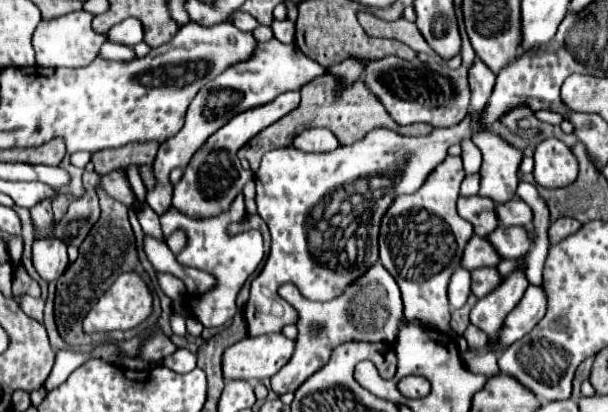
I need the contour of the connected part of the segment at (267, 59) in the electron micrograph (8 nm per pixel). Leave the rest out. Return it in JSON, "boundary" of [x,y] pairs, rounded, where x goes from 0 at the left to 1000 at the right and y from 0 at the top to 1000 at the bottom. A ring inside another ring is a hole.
{"boundary":[[[457,95],[438,100],[438,104],[424,104],[421,129],[411,148],[405,153],[391,153],[375,163],[365,182],[359,182],[352,197],[345,197],[339,211],[332,211],[326,221],[326,231],[319,235],[319,245],[309,260],[306,274],[306,299],[303,308],[280,337],[273,337],[263,352],[263,367],[253,386],[253,420],[257,434],[263,439],[260,454],[253,464],[247,464],[240,473],[240,493],[263,522],[270,517],[270,507],[283,502],[283,449],[276,449],[276,425],[286,405],[306,405],[309,391],[316,386],[316,376],[329,362],[329,352],[349,328],[355,323],[365,303],[372,303],[385,279],[424,260],[424,255],[438,255],[444,250],[454,231],[467,226],[467,221],[487,221],[497,206],[503,206],[507,197],[526,187],[539,177],[539,163],[530,163],[526,153],[507,143],[487,109],[467,109]]]}

